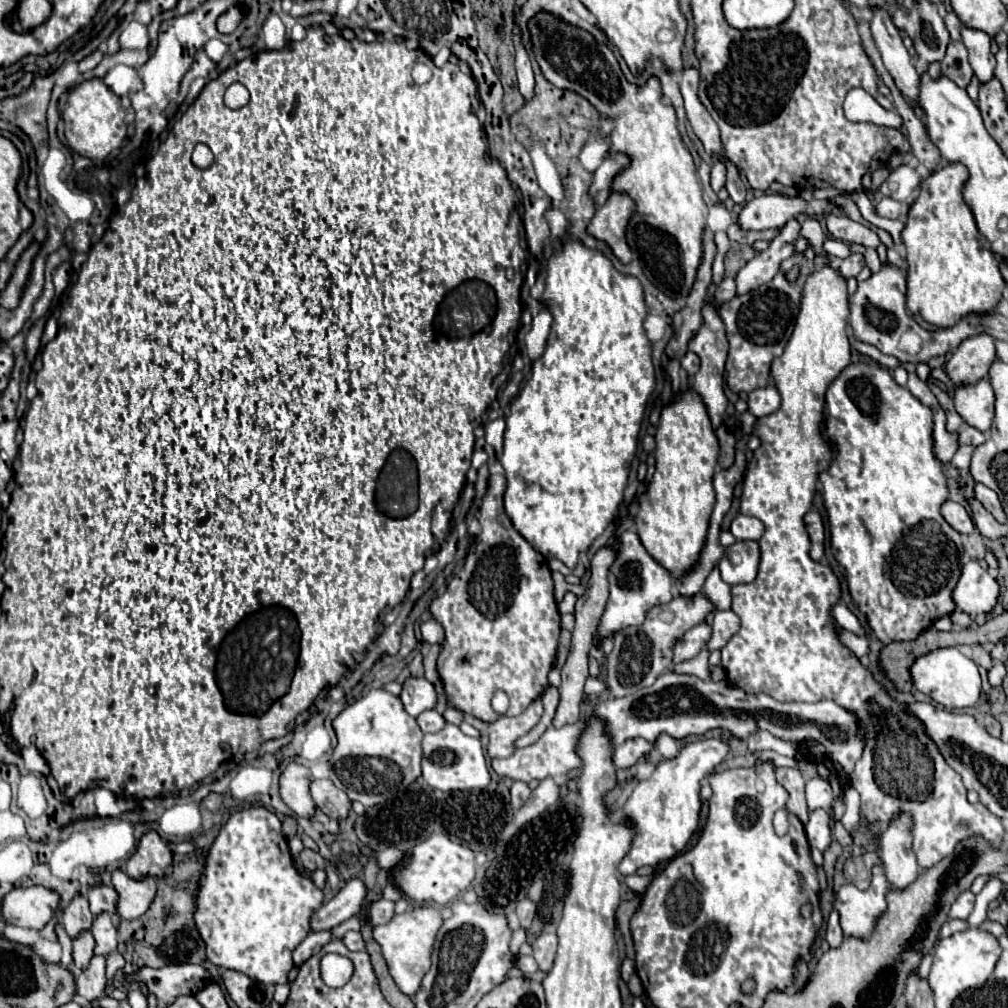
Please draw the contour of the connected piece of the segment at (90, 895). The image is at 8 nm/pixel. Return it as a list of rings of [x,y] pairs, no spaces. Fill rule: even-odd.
[[[107,885],[87,887],[87,899],[91,903],[91,913],[97,917],[101,913],[117,915],[117,891]]]

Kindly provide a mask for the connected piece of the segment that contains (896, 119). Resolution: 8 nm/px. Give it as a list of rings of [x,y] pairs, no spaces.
[[[851,89],[845,99],[845,117],[849,121],[869,121],[891,129],[901,129],[901,115],[897,111],[885,111],[865,89]]]

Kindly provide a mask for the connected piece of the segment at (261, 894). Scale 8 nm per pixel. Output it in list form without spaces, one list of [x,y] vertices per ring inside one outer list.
[[[263,807],[243,809],[231,815],[213,847],[207,853],[205,871],[201,877],[201,889],[197,895],[195,923],[207,945],[207,959],[219,967],[245,973],[259,983],[287,983],[287,975],[293,967],[293,951],[311,931],[309,919],[323,905],[323,891],[313,881],[303,879],[295,867],[281,833],[281,821],[275,813]]]

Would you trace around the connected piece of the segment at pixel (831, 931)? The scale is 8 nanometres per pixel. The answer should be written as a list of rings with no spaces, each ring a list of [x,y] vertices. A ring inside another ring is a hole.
[[[831,911],[831,915],[829,915],[825,939],[827,939],[827,943],[829,943],[831,947],[839,947],[839,945],[843,943],[843,931],[841,931],[841,925],[839,925],[839,915],[837,915],[837,911]]]

